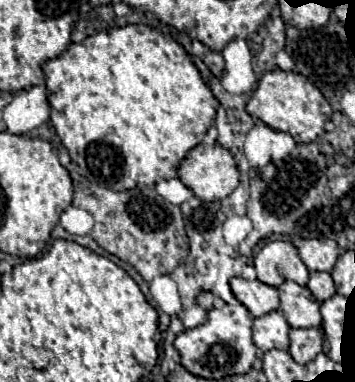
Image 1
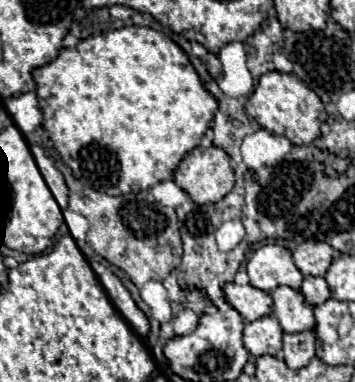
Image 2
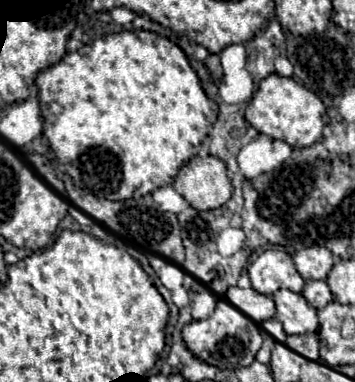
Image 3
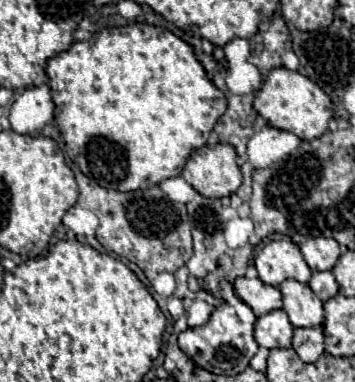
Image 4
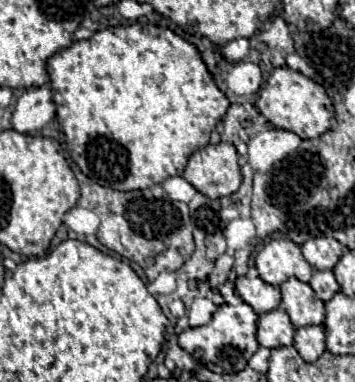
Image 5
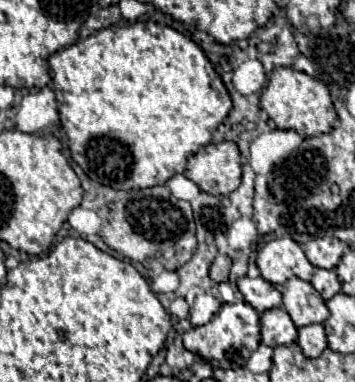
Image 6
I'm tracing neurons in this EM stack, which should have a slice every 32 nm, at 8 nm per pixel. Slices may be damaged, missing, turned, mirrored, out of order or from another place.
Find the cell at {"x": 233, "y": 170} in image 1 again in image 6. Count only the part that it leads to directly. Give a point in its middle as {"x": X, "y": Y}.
{"x": 217, "y": 169}

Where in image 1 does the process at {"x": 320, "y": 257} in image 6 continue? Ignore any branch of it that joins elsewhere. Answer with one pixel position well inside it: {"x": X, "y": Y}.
{"x": 319, "y": 255}

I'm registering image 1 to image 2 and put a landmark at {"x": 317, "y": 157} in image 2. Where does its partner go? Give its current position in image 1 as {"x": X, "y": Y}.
{"x": 323, "y": 153}

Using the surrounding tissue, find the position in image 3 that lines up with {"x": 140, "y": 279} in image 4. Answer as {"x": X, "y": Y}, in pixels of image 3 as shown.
{"x": 147, "y": 269}

